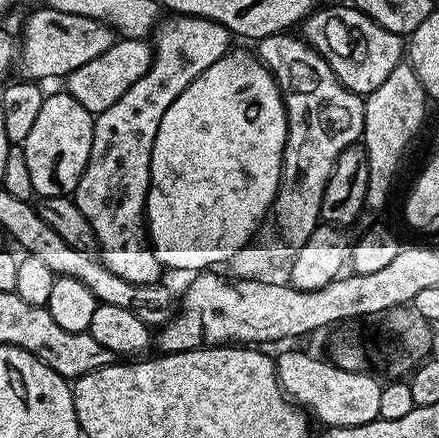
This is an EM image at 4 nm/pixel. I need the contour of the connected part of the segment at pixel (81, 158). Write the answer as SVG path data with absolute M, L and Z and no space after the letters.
M61 90L54 96L46 95L31 134L27 134L23 145L27 171L31 174L31 186L38 197L72 197L83 178L83 170L91 154L94 119L94 113L89 112L87 106L75 102L68 90Z

